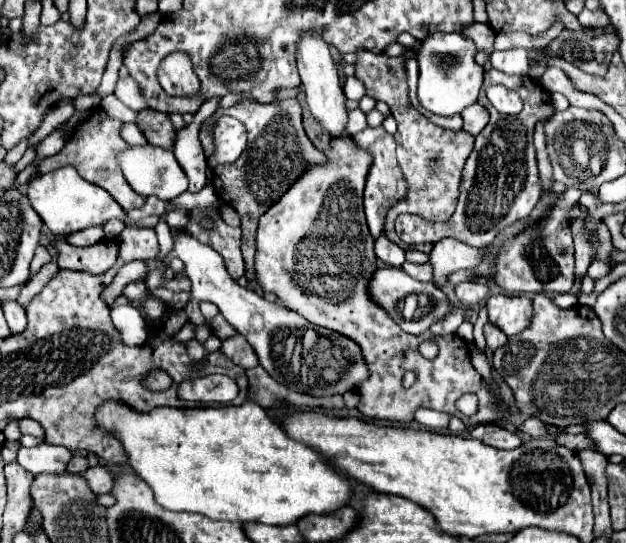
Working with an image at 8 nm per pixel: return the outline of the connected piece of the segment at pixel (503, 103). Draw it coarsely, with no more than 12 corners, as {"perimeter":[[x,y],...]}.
{"perimeter":[[500,84],[490,86],[486,96],[502,114],[518,114],[522,98]]}

